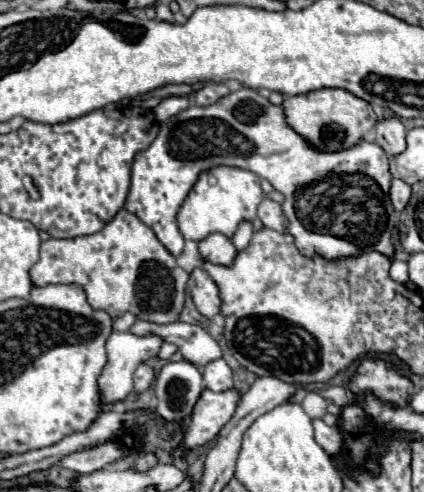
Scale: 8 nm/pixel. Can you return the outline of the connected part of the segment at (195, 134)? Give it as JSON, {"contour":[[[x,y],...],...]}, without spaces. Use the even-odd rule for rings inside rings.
{"contour":[[[252,88],[230,92],[212,106],[190,106],[160,124],[156,140],[134,156],[132,188],[124,208],[136,214],[146,226],[150,226],[172,256],[178,256],[184,248],[184,236],[178,230],[176,214],[196,184],[200,172],[214,166],[236,166],[250,170],[260,178],[266,178],[274,190],[282,192],[286,196],[282,208],[290,222],[288,234],[294,236],[294,242],[304,256],[312,258],[314,254],[320,254],[332,260],[372,250],[378,250],[386,256],[394,254],[390,238],[398,216],[388,198],[392,176],[388,172],[386,152],[374,142],[360,142],[350,150],[322,154],[308,146],[304,138],[286,124],[282,106],[270,104],[268,98],[260,96]],[[322,178],[326,180],[326,190],[318,194],[320,200],[314,208],[324,208],[326,194],[330,192],[364,194],[352,198],[334,198],[334,210],[312,210],[304,216],[298,214],[294,208],[296,190],[308,184],[314,186],[318,180],[322,182]]]}

